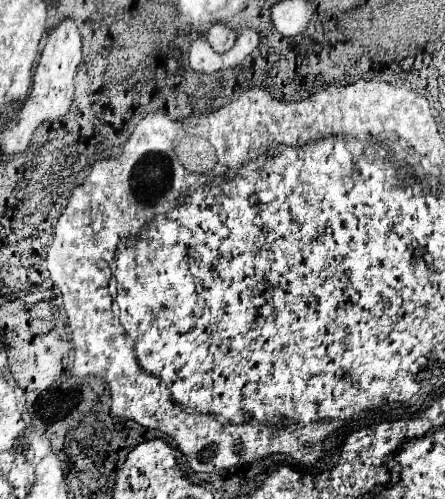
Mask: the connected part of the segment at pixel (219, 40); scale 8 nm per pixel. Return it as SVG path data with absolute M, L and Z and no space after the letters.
M214 24L208 30L208 42L214 48L214 52L220 52L222 54L222 52L228 52L234 46L236 34L230 28L226 28L224 24Z

